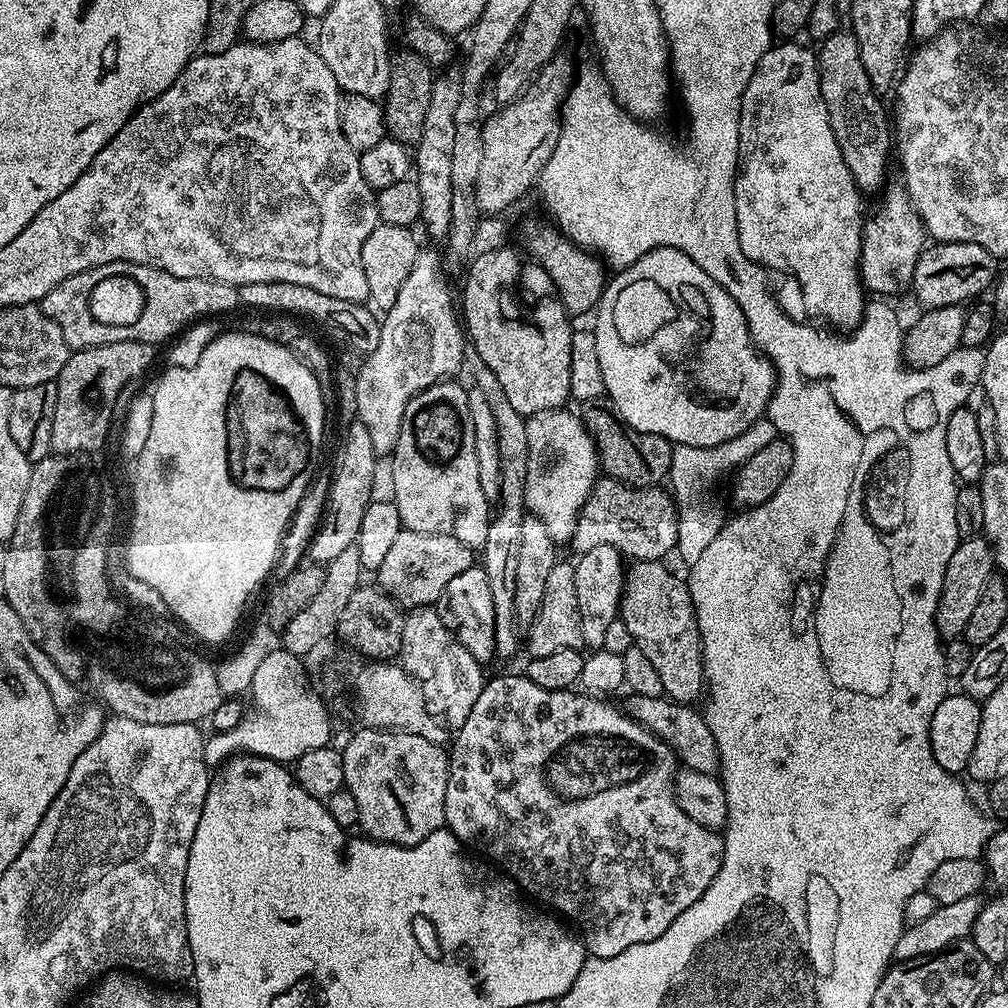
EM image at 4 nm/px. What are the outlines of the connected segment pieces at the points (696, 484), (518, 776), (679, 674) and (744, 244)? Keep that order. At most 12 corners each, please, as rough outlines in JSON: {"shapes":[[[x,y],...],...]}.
{"shapes":[[[761,418],[712,447],[673,447],[676,554],[690,568],[724,516],[703,497],[779,437]],[[491,677],[444,823],[589,957],[661,936],[719,831],[608,702]],[[659,560],[627,569],[620,615],[664,696],[701,699],[687,583]],[[815,51],[740,100],[736,229],[831,327],[864,319],[862,193]]]}

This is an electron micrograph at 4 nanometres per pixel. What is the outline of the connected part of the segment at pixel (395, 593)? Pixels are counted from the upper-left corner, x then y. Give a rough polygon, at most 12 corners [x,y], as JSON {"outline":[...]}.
{"outline":[[401,527],[375,572],[401,609],[427,608],[474,567],[446,534]]}

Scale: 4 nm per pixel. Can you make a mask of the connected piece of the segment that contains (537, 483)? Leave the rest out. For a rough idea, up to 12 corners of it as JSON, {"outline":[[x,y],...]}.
{"outline":[[569,410],[527,417],[524,507],[567,545],[602,463]]}

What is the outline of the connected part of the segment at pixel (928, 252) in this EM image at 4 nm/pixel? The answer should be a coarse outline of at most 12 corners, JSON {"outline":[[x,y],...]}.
{"outline":[[936,242],[910,288],[924,310],[972,302],[998,276],[977,244]]}

